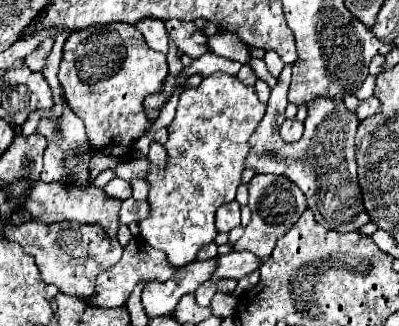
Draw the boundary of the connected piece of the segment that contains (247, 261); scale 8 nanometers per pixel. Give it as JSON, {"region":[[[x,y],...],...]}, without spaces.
{"region":[[[235,249],[231,253],[227,253],[227,255],[219,255],[217,261],[219,261],[219,265],[217,265],[217,269],[215,269],[213,277],[211,277],[213,281],[223,279],[223,277],[241,279],[241,277],[245,277],[245,275],[249,275],[249,273],[253,273],[253,271],[257,271],[261,267],[259,257],[255,257],[249,251],[235,251]]]}

